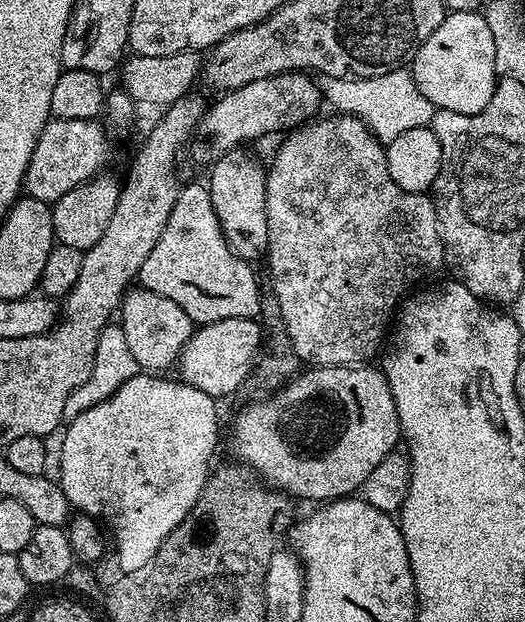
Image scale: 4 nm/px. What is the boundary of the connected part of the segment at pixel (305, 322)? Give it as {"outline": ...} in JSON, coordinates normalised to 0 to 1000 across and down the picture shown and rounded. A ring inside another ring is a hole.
{"outline":[[[644,180],[638,185],[638,190],[608,188],[562,207],[568,209],[562,215],[549,217],[539,225],[537,236],[524,244],[522,262],[512,262],[507,283],[507,346],[514,381],[510,416],[514,415],[514,441],[522,445],[518,465],[522,474],[533,482],[533,502],[549,540],[556,547],[556,559],[564,559],[570,576],[592,590],[686,588],[703,584],[705,574],[720,561],[720,568],[730,561],[739,526],[770,474],[783,465],[779,460],[787,453],[800,452],[802,447],[815,445],[817,441],[830,439],[834,432],[844,432],[850,418],[850,400],[842,391],[842,368],[834,363],[834,334],[829,320],[811,309],[800,312],[770,309],[770,302],[762,302],[762,296],[754,296],[754,289],[747,289],[739,277],[730,230],[707,214],[697,198],[665,180]]]}

